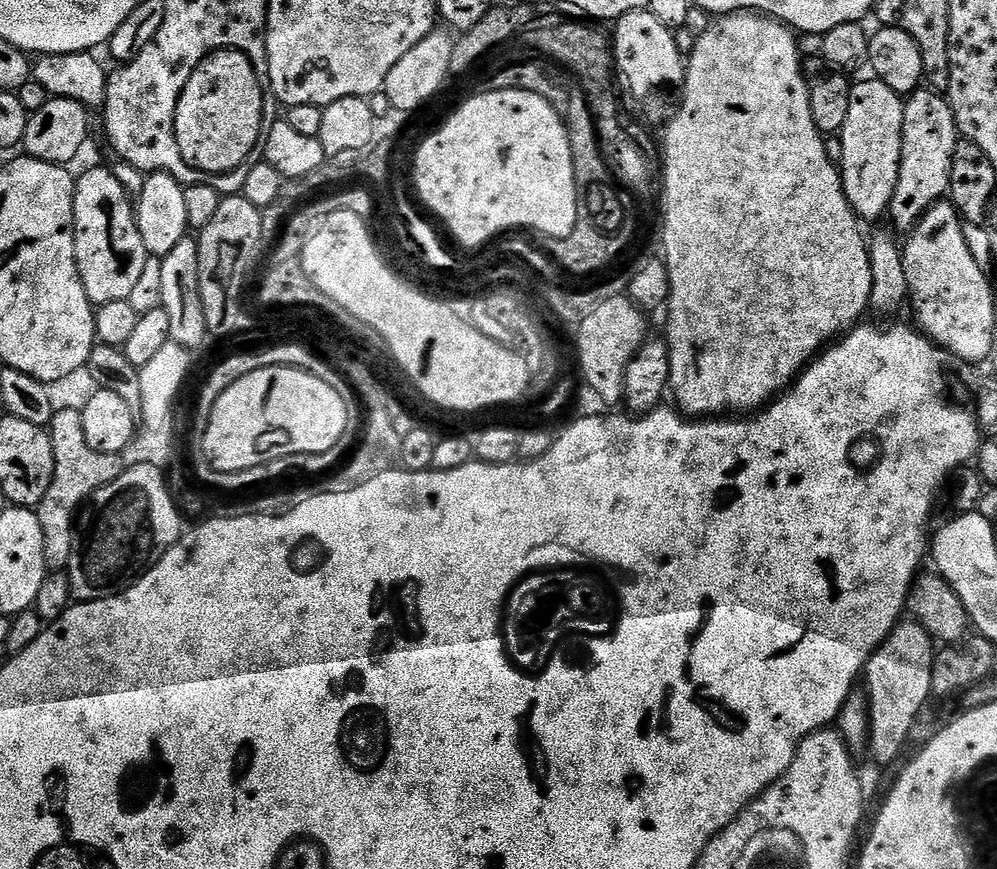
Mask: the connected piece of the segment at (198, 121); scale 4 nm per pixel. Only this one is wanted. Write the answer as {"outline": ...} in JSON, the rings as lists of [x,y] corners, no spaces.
{"outline":[[[224,49],[212,52],[195,68],[184,87],[175,110],[175,136],[182,158],[193,169],[206,173],[233,172],[243,167],[254,148],[259,147],[264,132],[264,92],[248,56],[240,51]]]}

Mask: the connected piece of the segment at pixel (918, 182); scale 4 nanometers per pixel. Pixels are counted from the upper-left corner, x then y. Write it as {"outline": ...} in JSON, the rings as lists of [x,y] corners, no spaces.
{"outline":[[[921,86],[904,100],[900,173],[898,186],[894,186],[894,198],[888,207],[888,216],[896,223],[894,228],[897,233],[911,232],[933,204],[948,196],[952,181],[952,159],[961,139],[956,131],[952,108],[939,91]]]}

